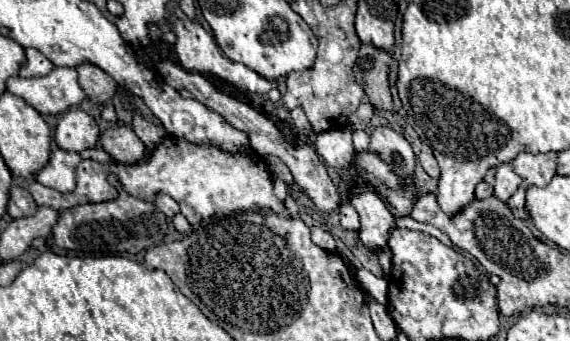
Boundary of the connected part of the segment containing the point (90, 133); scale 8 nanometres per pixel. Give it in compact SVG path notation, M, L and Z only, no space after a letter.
M69 110L61 116L55 128L55 142L61 150L67 152L83 152L87 148L95 148L99 140L97 122L81 110Z

